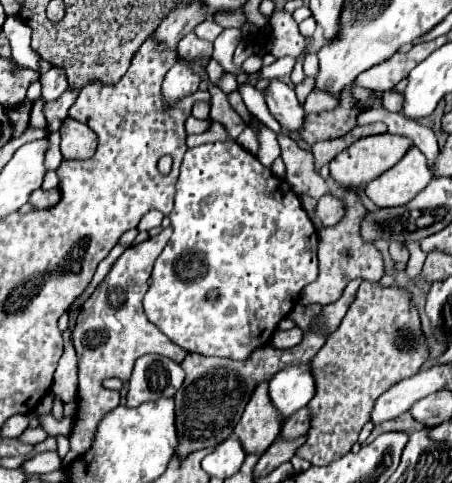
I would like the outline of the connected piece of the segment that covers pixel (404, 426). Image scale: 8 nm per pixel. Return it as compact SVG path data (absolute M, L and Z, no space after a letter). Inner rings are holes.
M407 411L391 421L385 421L375 426L366 440L366 443L371 443L380 434L385 432L400 431L412 434L413 432L421 430L421 428L423 428L423 426L421 426L421 424L411 416L410 412Z

